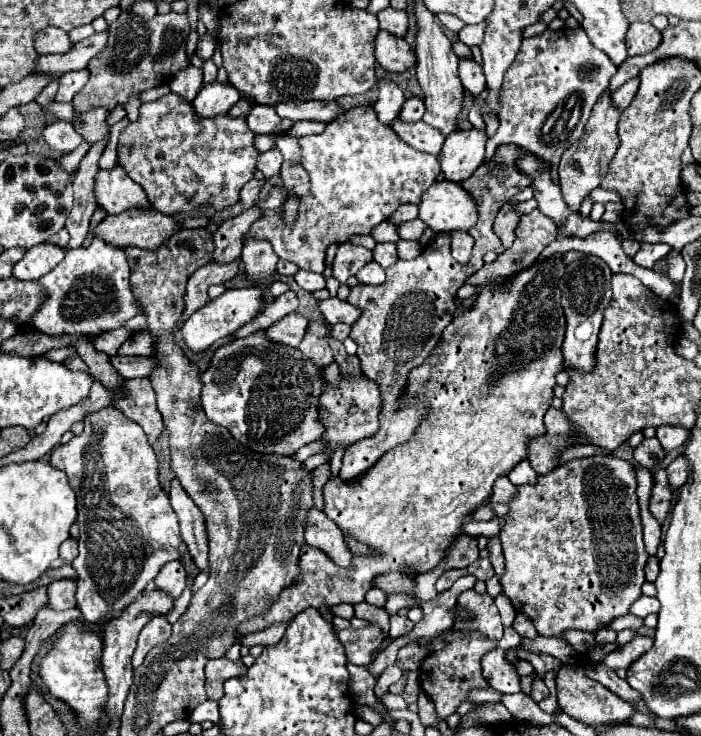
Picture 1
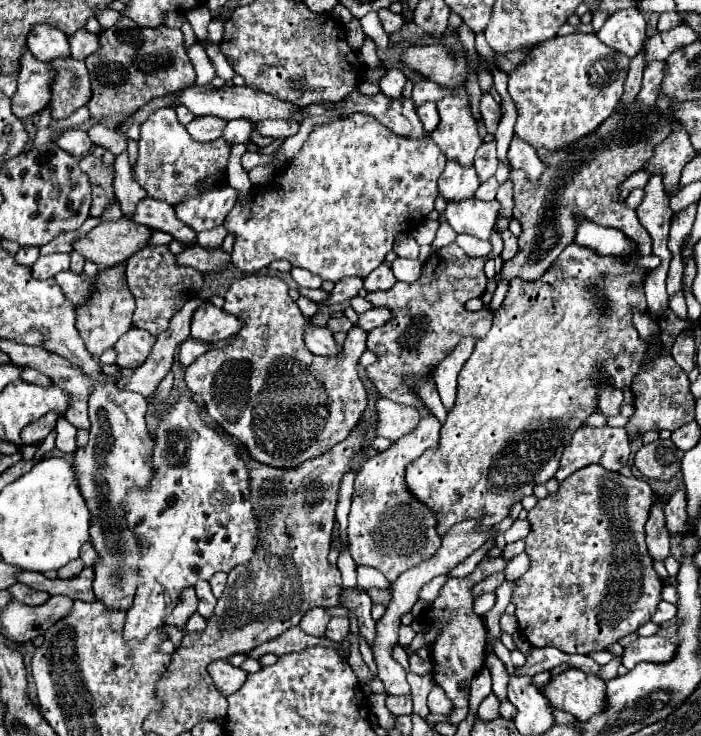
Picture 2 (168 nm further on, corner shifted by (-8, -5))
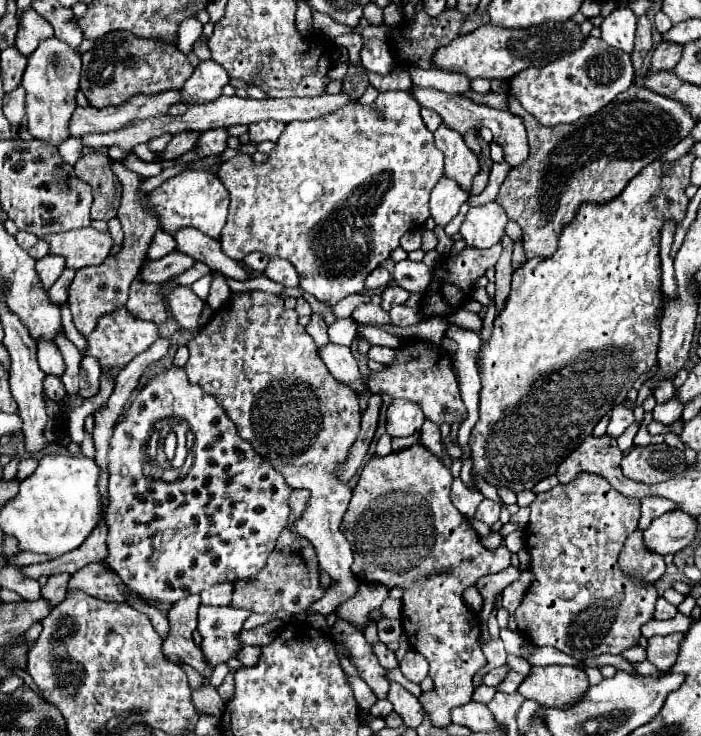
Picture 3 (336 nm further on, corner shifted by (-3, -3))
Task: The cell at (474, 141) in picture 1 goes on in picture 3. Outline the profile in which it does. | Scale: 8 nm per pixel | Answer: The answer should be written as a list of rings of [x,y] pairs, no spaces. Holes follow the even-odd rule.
[[[442,176],[430,194],[430,214],[436,224],[446,226],[468,198],[470,194],[466,194],[466,190],[462,190],[452,178]]]

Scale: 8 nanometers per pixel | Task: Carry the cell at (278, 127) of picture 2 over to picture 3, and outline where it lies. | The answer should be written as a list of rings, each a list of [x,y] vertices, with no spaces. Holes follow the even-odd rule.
[[[256,122],[254,126],[248,126],[250,128],[250,140],[254,142],[254,144],[258,144],[258,142],[266,142],[266,140],[270,140],[270,142],[278,142],[278,138],[282,136],[282,130],[286,128],[286,124],[282,124],[282,122]]]

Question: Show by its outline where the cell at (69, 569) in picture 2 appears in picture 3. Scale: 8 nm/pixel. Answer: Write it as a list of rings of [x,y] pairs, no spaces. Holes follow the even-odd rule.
[[[62,572],[62,574],[54,574],[48,578],[48,582],[42,586],[42,596],[46,600],[50,600],[52,606],[60,604],[66,598],[66,586],[68,586],[70,574]]]

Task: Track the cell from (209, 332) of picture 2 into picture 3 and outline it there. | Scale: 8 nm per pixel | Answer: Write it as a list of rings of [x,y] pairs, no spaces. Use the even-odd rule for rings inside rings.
[[[184,286],[174,288],[168,294],[168,306],[172,316],[178,320],[180,328],[190,332],[196,332],[200,328],[198,322],[200,322],[204,304],[206,304],[204,300],[200,300],[190,288],[184,288]]]

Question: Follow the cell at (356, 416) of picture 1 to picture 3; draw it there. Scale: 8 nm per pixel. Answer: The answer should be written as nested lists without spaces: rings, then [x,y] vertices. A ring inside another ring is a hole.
[[[394,400],[386,408],[386,432],[390,436],[412,436],[420,432],[424,414],[418,404],[408,400]]]

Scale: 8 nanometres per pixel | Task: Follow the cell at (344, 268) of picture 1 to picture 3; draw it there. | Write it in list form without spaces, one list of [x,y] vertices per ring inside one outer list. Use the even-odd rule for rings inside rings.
[[[314,312],[312,318],[310,318],[310,324],[306,326],[306,330],[308,330],[308,334],[314,338],[316,346],[324,346],[324,344],[328,342],[326,328],[328,328],[328,326],[326,326],[326,322],[324,322],[324,316],[318,314],[318,312]]]

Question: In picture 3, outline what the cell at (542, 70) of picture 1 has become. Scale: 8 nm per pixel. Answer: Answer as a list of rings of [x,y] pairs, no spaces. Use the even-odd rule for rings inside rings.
[[[588,36],[582,46],[568,56],[556,58],[542,68],[526,68],[510,78],[510,90],[542,126],[572,124],[584,116],[596,114],[602,106],[610,104],[620,92],[632,84],[630,56],[614,46],[606,46],[600,38]]]

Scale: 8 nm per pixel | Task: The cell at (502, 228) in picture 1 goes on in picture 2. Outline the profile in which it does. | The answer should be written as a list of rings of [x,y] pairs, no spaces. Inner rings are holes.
[[[505,230],[501,234],[501,238],[503,238],[503,244],[505,244],[505,248],[501,252],[501,258],[503,258],[503,262],[507,262],[507,260],[511,260],[517,254],[517,238],[509,230]]]

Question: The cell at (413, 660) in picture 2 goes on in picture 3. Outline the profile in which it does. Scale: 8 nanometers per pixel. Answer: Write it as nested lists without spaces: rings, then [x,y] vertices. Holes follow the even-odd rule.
[[[410,648],[408,654],[404,656],[404,660],[400,662],[400,670],[408,680],[420,684],[428,674],[428,662],[426,662],[426,658],[422,654],[418,654],[416,650]]]

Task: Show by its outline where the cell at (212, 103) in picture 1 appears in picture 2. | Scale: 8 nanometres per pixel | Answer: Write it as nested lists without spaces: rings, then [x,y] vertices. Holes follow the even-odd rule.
[[[199,116],[193,118],[191,124],[187,124],[187,132],[191,134],[193,140],[201,140],[201,142],[211,142],[217,140],[225,128],[225,120],[217,118],[217,116]]]

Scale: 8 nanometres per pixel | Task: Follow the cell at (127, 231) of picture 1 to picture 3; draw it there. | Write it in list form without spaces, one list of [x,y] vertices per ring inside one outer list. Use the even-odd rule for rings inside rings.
[[[90,226],[70,232],[48,234],[44,240],[50,242],[50,254],[64,256],[66,266],[74,270],[84,266],[100,266],[112,250],[110,232],[98,232]]]

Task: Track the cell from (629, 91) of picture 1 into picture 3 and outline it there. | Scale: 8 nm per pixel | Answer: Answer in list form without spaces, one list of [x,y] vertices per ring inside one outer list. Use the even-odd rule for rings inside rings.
[[[660,42],[652,54],[648,72],[660,72],[660,70],[672,70],[678,64],[678,58],[682,54],[682,46],[674,46],[668,42]]]

